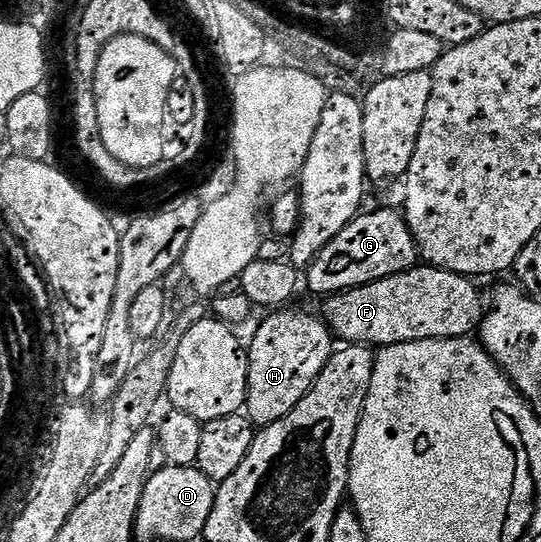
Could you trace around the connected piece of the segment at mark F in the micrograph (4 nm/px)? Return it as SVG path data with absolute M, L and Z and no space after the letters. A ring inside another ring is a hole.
M414 266L407 272L400 272L382 280L373 280L358 288L348 288L345 292L334 292L328 297L323 311L323 319L338 341L368 346L388 346L412 340L456 340L470 335L483 319L481 292L474 281L446 268Z

